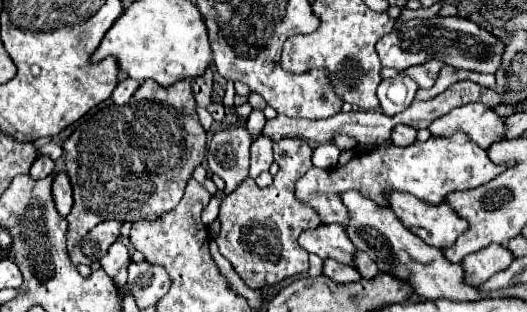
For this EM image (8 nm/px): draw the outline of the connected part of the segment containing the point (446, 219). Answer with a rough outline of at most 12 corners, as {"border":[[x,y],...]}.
{"border":[[394,194],[390,208],[410,232],[440,250],[468,222],[446,202],[426,206]]}

